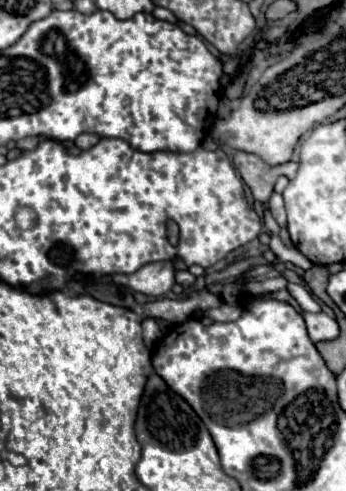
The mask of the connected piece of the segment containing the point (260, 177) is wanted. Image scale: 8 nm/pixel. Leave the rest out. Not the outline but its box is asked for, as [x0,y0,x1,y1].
[233,151,297,203]

